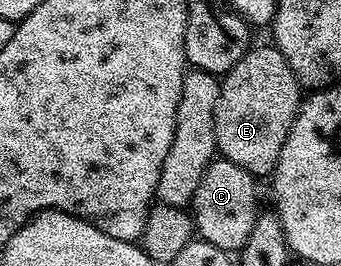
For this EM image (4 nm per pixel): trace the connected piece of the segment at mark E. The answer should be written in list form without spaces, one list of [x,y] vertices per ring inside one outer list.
[[[276,46],[269,48],[250,47],[249,51],[235,62],[229,72],[224,73],[219,90],[219,102],[215,106],[215,142],[218,153],[224,159],[235,162],[235,166],[243,166],[255,178],[268,177],[279,158],[279,150],[283,150],[283,142],[287,142],[287,134],[297,117],[297,108],[303,99],[303,89],[297,83],[297,75],[291,70],[287,58]]]

